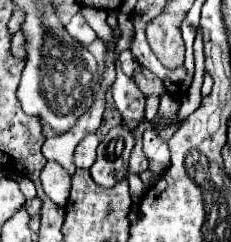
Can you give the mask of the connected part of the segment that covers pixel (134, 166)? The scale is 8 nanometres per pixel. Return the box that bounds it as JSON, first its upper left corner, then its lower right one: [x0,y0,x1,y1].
[128,128,149,174]

